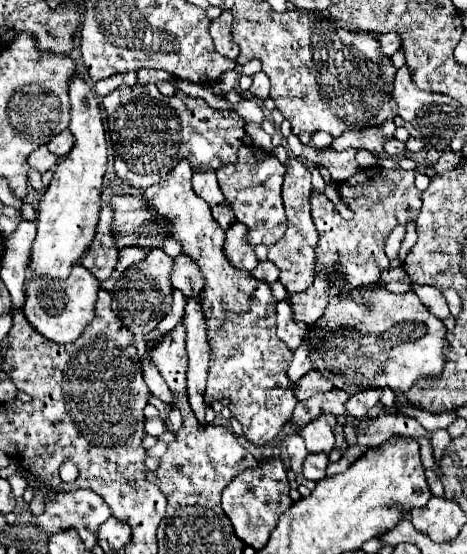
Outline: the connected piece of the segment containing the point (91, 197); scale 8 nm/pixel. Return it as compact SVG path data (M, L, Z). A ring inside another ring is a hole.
M80 74L70 78L68 86L70 96L70 126L68 130L74 136L74 146L70 154L54 168L54 178L38 208L38 234L32 244L32 256L28 270L36 276L56 276L66 278L70 268L84 256L86 248L92 244L100 214L100 194L102 178L106 174L108 150L100 114L100 100L92 92L90 84Z

